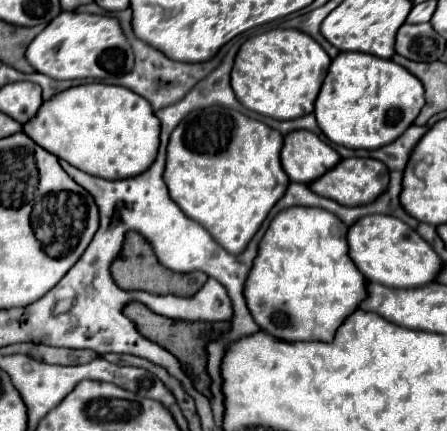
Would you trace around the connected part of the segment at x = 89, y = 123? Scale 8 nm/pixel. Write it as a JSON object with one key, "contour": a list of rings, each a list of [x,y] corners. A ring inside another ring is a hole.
{"contour":[[[101,82],[79,84],[45,100],[39,112],[23,124],[23,132],[57,158],[107,180],[145,172],[159,148],[159,120],[151,104],[123,86]]]}

